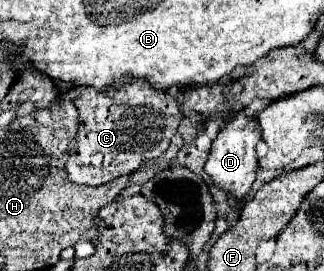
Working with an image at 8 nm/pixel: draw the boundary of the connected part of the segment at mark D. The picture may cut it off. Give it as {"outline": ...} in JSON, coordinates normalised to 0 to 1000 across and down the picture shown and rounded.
{"outline":[[[735,421],[735,435],[698,450],[698,465],[673,487],[667,517],[654,524],[648,576],[636,590],[630,627],[642,635],[642,649],[673,694],[710,708],[728,738],[753,738],[753,723],[765,723],[765,708],[778,701],[778,679],[790,664],[790,627],[796,627],[790,531],[802,517],[809,517],[802,458],[784,435]]]}

